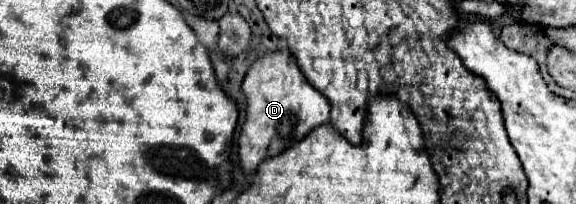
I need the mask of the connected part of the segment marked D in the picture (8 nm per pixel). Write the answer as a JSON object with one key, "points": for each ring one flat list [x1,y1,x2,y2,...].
{"points":[[288,48,268,52,254,60,242,82,242,90,248,100,246,120,238,138,238,156,244,172,254,172,266,158,284,152,288,146,302,140,312,128,330,122,328,98,308,84]]}

